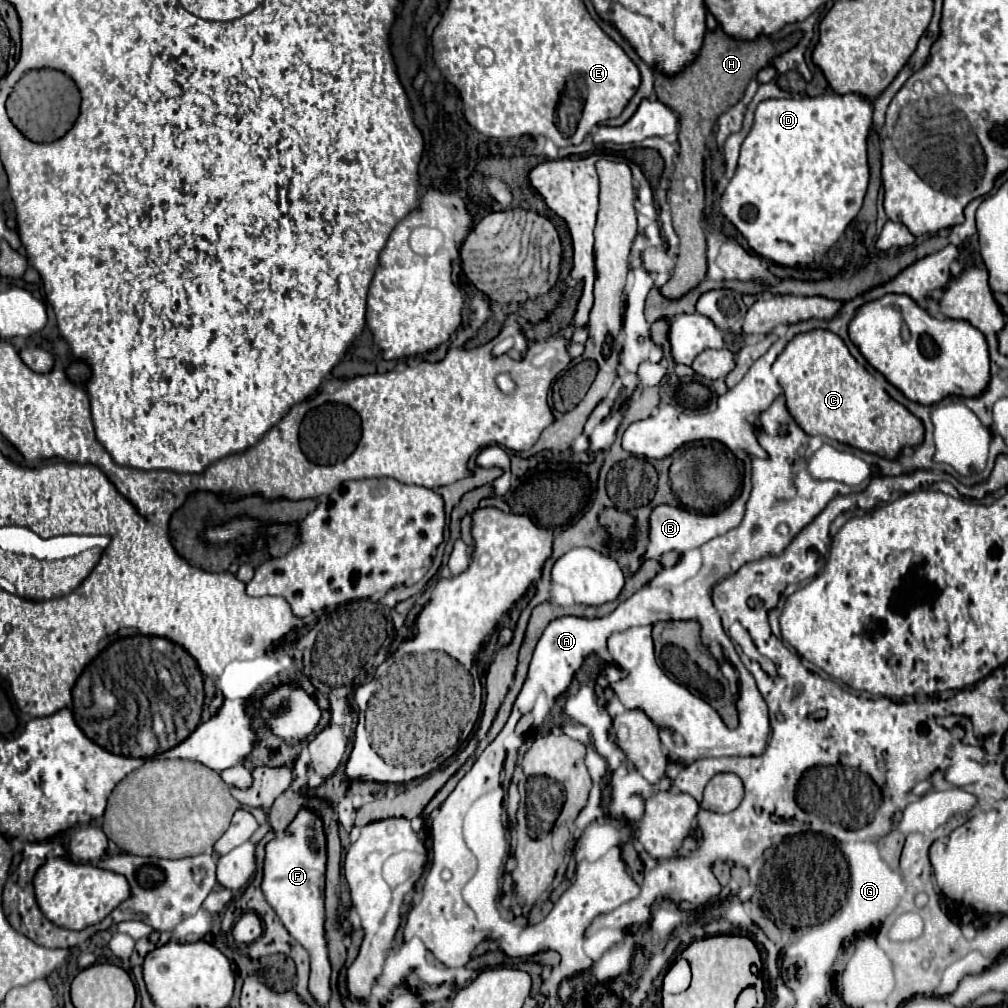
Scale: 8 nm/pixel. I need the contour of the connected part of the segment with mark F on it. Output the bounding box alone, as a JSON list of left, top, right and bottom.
[261,807,331,1005]

